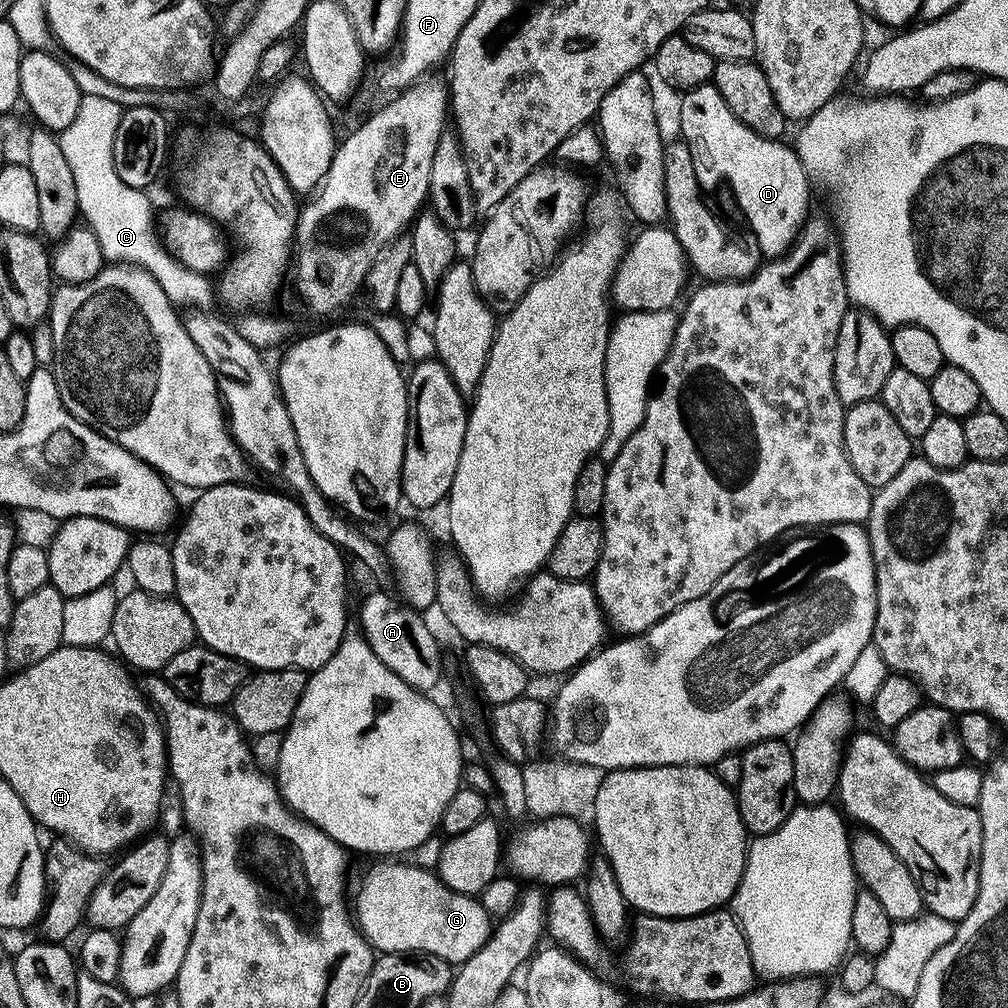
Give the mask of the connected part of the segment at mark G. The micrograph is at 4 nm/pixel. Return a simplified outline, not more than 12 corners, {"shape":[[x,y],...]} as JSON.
{"shape":[[376,862],[354,920],[380,954],[459,966],[484,905],[412,864]]}

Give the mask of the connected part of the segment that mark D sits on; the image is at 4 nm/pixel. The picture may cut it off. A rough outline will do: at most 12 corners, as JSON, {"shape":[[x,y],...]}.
{"shape":[[715,83],[679,98],[679,139],[724,178],[761,257],[810,216],[795,147],[750,130]]}

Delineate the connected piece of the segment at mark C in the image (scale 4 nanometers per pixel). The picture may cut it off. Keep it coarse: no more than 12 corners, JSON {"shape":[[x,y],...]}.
{"shape":[[85,93],[58,136],[105,261],[142,268],[174,306],[209,275],[160,243],[148,194],[114,168],[123,107]]}

